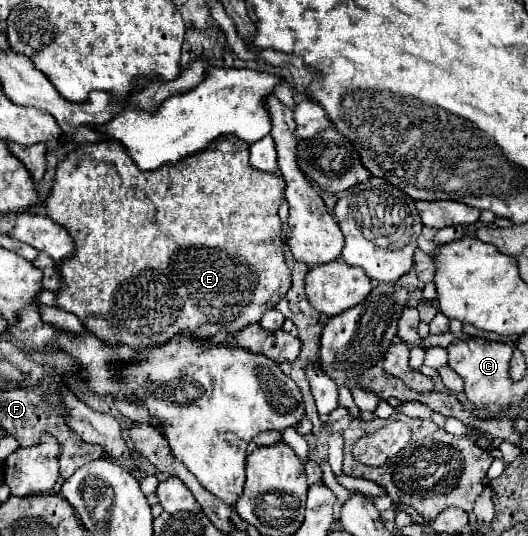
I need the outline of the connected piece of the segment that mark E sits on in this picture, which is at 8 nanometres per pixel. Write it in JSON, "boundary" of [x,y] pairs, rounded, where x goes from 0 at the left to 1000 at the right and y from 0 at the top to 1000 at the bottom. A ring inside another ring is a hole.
{"boundary":[[[419,254],[403,265],[388,284],[358,291],[331,310],[309,310],[290,321],[267,321],[252,299],[237,287],[233,272],[222,265],[180,265],[180,269],[153,269],[146,280],[131,284],[123,299],[112,302],[104,321],[104,343],[97,362],[85,373],[89,403],[119,422],[142,451],[138,474],[112,493],[112,511],[119,530],[104,545],[104,571],[127,582],[138,582],[169,619],[180,619],[199,642],[237,642],[259,657],[278,649],[294,649],[313,642],[316,634],[358,619],[369,634],[388,631],[400,634],[411,623],[453,619],[468,604],[491,601],[506,575],[525,571],[525,563],[544,549],[551,537],[551,504],[536,481],[536,451],[532,451],[532,410],[525,403],[525,388],[532,381],[540,358],[540,340],[521,325],[502,325],[472,310],[472,269],[460,261],[445,261],[445,254]]]}

